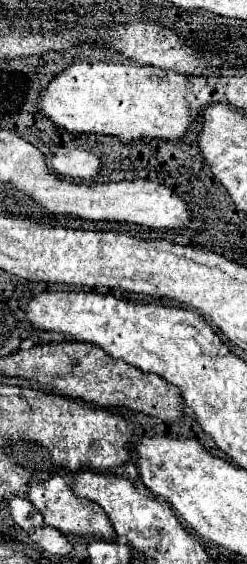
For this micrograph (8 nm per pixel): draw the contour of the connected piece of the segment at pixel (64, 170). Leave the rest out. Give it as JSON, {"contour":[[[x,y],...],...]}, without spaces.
{"contour":[[[59,149],[51,161],[51,169],[65,179],[91,179],[99,173],[101,161],[91,151]]]}

